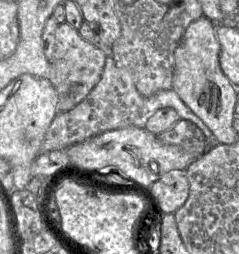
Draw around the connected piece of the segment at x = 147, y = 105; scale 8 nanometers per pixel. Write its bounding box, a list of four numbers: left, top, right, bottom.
[141,89,215,143]

